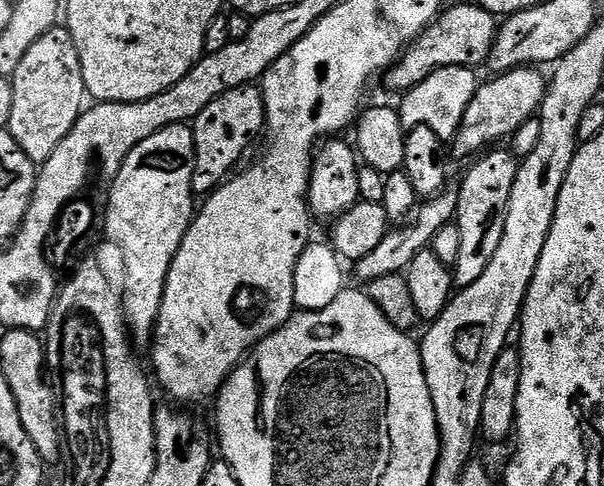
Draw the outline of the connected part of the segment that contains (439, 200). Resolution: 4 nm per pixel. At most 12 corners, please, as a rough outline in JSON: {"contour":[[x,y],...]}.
{"contour":[[459,190],[426,198],[353,269],[368,283],[406,274],[441,227],[454,222]]}

